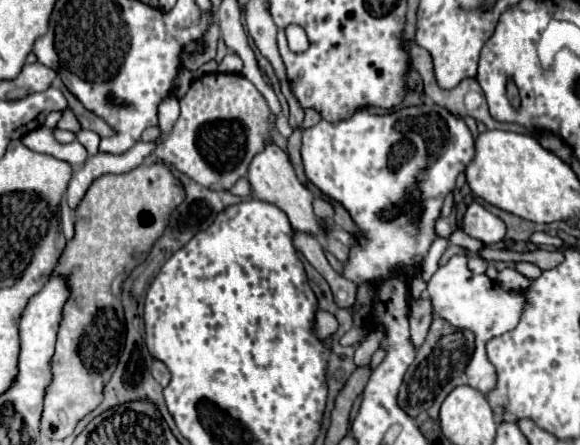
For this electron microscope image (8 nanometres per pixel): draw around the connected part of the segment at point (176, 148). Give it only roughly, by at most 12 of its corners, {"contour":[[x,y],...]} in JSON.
{"contour":[[207,73],[161,143],[203,187],[247,173],[271,139],[263,95],[241,73]]}

